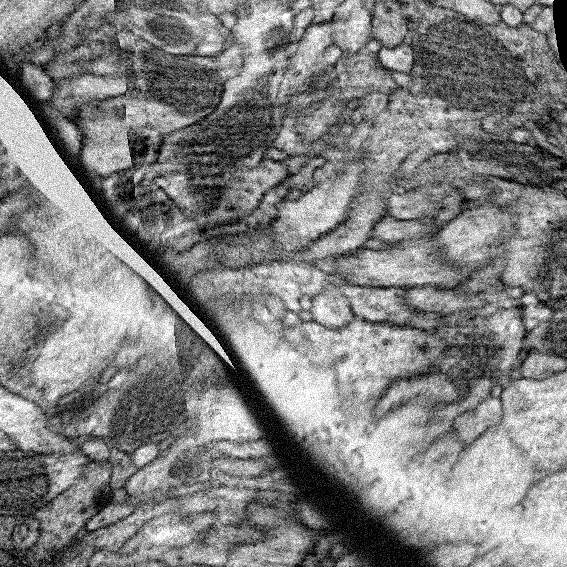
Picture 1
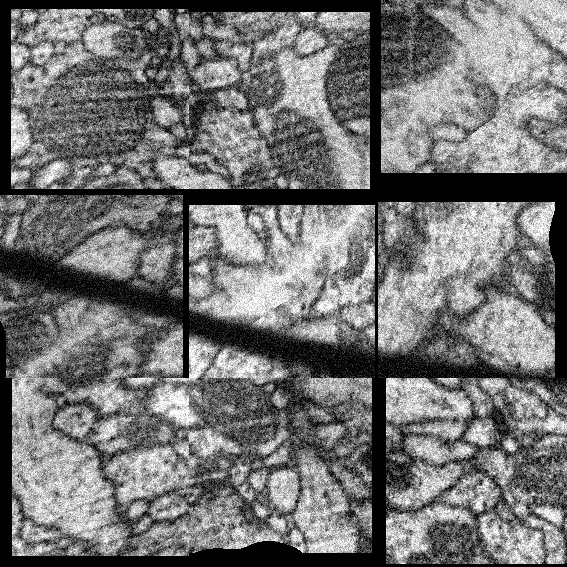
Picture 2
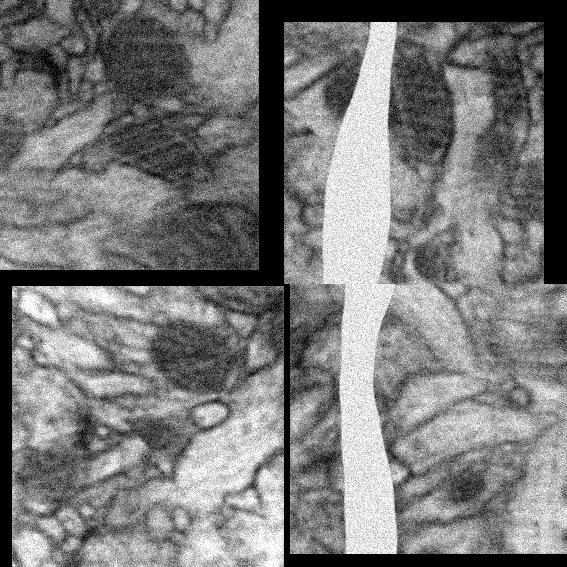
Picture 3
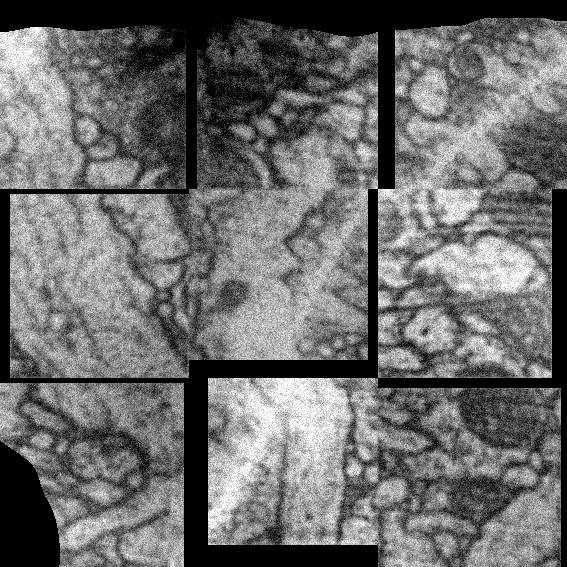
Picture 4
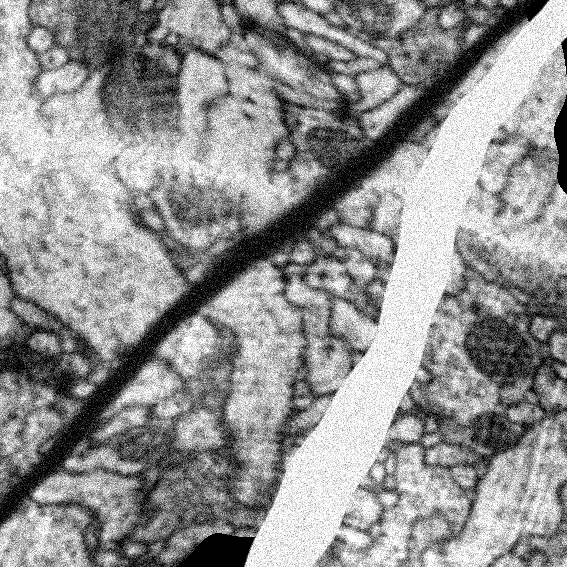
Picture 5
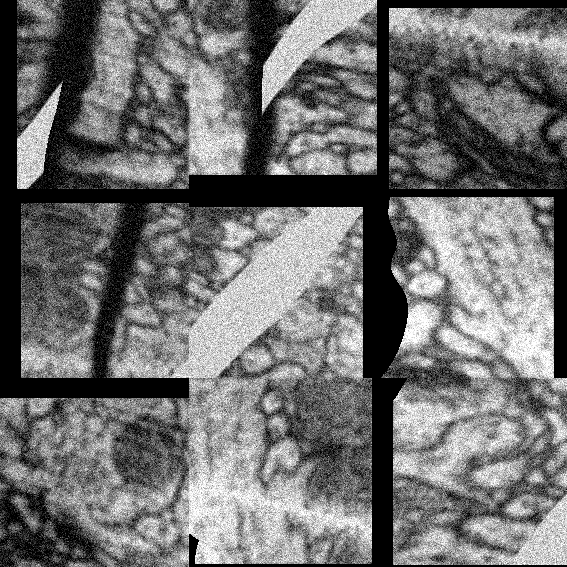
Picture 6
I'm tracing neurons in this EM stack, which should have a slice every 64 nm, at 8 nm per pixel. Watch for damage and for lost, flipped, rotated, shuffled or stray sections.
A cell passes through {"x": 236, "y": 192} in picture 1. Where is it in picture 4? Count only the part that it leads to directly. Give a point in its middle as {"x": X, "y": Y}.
{"x": 304, "y": 247}

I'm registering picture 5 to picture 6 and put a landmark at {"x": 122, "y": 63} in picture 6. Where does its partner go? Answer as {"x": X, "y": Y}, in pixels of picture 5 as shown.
{"x": 280, "y": 337}

